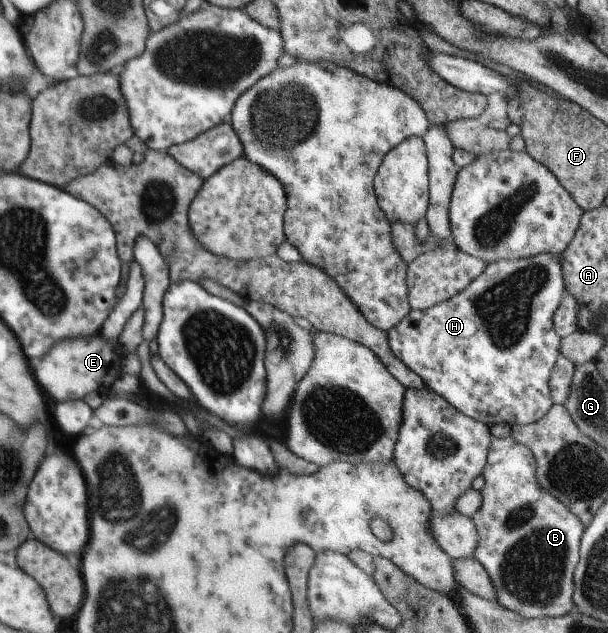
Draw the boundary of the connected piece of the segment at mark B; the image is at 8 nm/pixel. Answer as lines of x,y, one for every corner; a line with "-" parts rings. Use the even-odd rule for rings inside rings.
494,437
489,444
489,460
482,469
484,487
480,489
482,505
480,511
471,517
478,543
474,549
476,559
492,579
496,599
504,609
518,613
520,617
561,617
574,610
572,603
572,571
578,562
579,544
584,525
572,510
566,509
562,501
552,497
538,485
537,462
526,445
520,445
513,438

